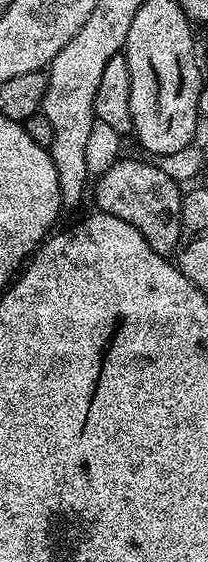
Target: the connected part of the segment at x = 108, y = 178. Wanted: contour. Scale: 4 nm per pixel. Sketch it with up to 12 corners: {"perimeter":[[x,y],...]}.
{"perimeter":[[121,156],[96,179],[103,214],[166,256],[181,235],[182,187]]}

